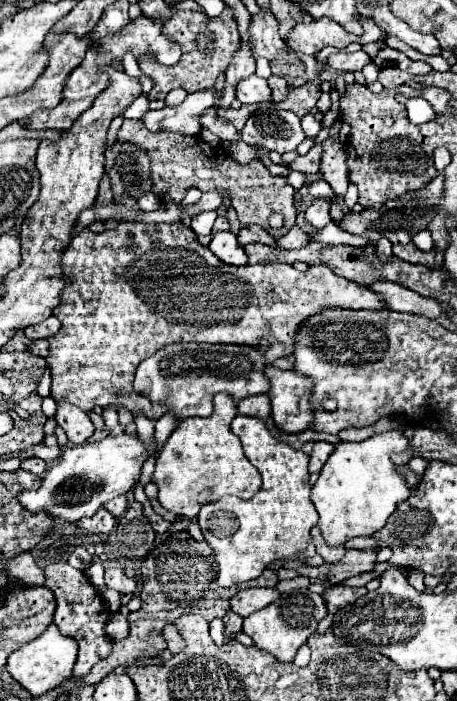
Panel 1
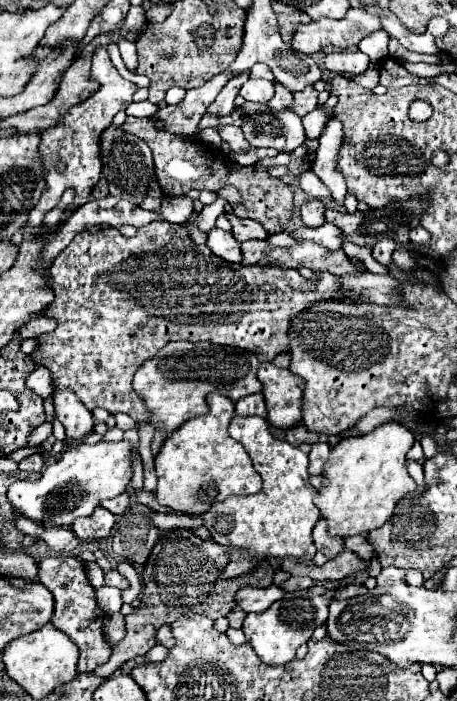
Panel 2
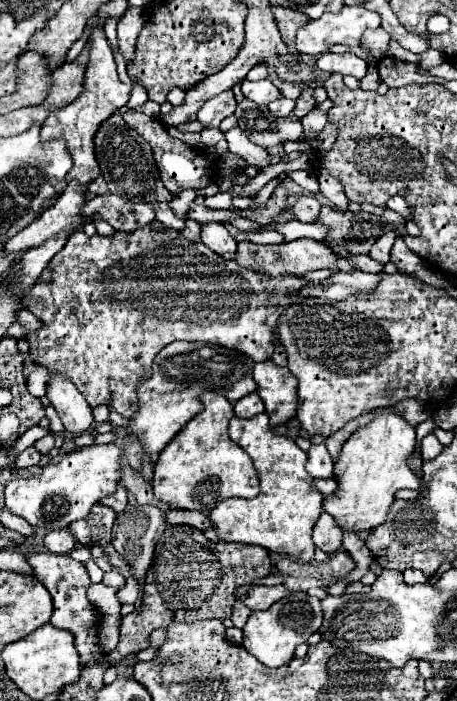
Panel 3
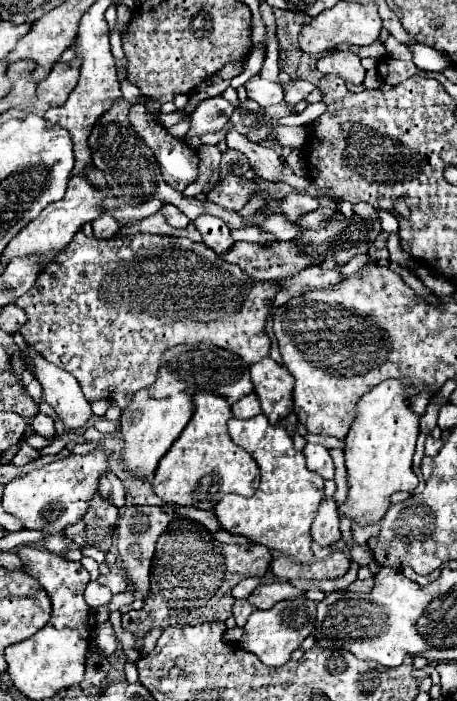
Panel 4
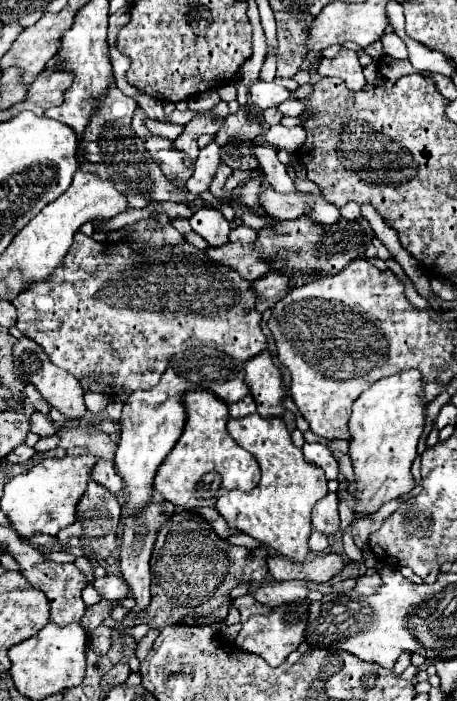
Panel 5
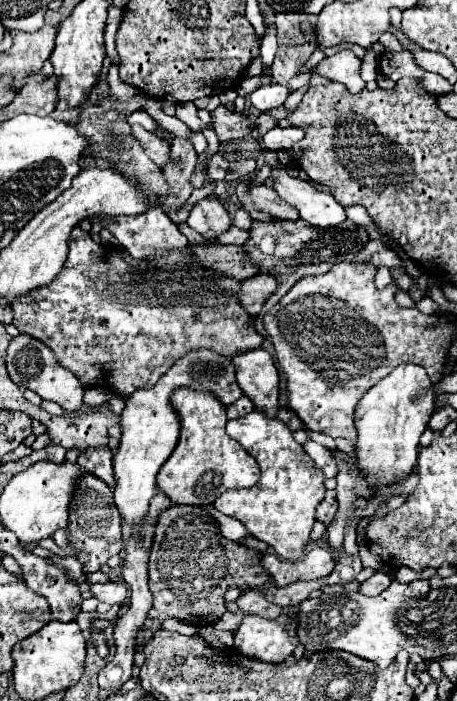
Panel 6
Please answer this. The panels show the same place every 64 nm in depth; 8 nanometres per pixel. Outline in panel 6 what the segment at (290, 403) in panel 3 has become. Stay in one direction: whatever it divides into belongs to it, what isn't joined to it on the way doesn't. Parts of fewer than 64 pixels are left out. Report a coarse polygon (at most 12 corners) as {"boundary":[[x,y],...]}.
{"boundary":[[264,350],[232,358],[260,414],[278,414],[278,370]]}

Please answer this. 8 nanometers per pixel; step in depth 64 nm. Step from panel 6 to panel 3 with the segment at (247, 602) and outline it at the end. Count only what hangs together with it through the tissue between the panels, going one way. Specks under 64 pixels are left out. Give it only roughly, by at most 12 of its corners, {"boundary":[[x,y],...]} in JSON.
{"boundary":[[236,600],[230,616],[236,628],[244,628],[250,610]]}

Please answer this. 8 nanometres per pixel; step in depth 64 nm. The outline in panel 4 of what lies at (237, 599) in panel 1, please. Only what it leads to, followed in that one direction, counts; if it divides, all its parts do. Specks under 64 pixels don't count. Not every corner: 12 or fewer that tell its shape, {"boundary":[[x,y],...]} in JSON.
{"boundary":[[288,582],[258,586],[248,602],[256,608],[270,608],[298,592]]}

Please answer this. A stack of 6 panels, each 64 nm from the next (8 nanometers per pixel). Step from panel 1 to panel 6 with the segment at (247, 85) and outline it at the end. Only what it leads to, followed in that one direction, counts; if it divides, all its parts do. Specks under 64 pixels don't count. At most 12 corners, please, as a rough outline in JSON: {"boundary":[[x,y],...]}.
{"boundary":[[264,84],[250,94],[260,112],[282,106],[290,90]]}

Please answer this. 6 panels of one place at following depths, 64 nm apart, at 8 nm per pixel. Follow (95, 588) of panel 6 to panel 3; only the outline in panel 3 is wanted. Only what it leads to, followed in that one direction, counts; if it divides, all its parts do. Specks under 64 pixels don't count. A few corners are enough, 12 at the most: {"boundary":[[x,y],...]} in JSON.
{"boundary":[[118,570],[104,574],[102,584],[122,588],[126,584]]}

